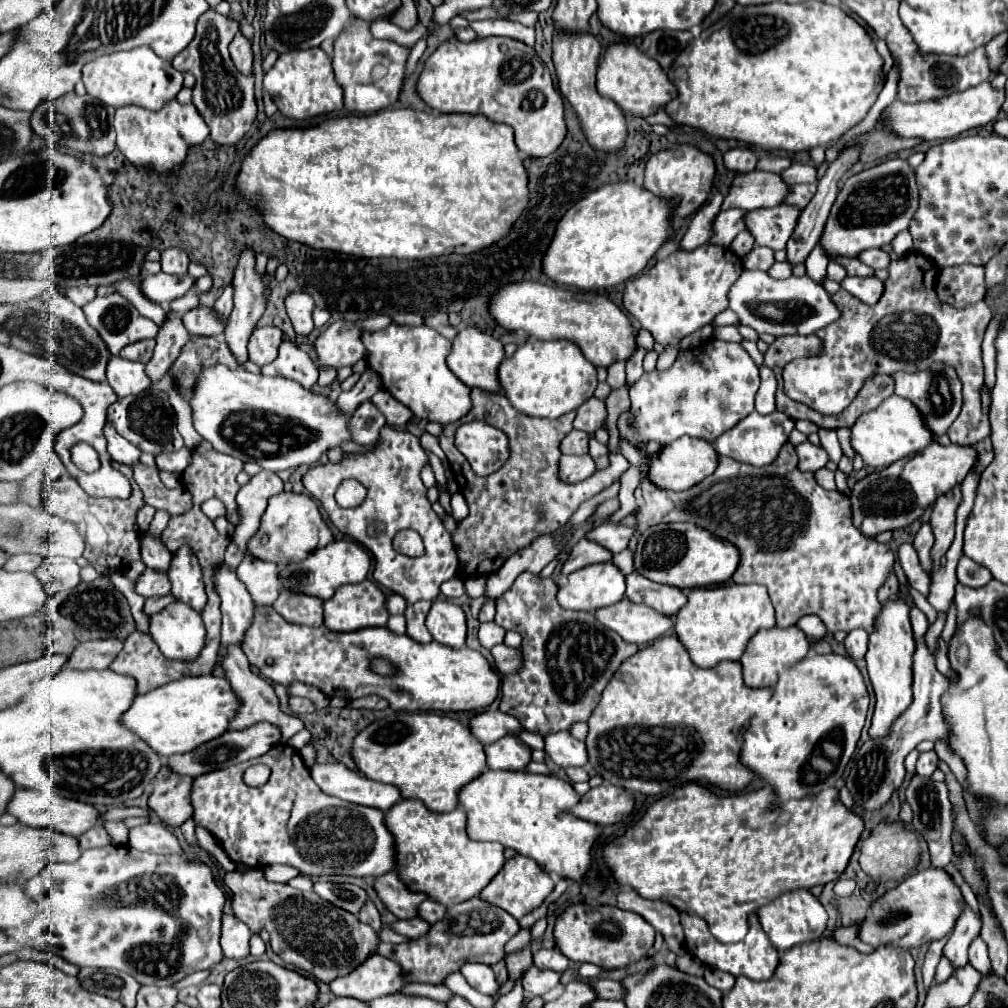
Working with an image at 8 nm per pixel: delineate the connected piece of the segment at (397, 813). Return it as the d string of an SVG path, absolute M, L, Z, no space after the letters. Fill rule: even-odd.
M400 800L384 816L384 824L394 836L396 874L408 890L422 892L442 906L454 906L480 894L506 862L502 844L468 838L466 812L462 808L438 814L428 810L420 800Z

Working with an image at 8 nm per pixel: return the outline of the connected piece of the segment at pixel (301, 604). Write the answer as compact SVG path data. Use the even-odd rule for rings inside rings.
M280 590L280 596L274 602L274 610L294 624L320 626L324 620L322 600L308 594L296 594L294 590Z

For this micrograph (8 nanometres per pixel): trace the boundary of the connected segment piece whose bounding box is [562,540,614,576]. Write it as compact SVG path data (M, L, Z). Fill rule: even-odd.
M580 540L574 548L572 548L572 554L570 558L566 560L564 568L562 568L562 574L568 576L572 574L574 570L580 570L584 566L590 566L590 564L598 564L598 562L608 562L612 560L612 552L604 550L604 546L592 542L592 540Z

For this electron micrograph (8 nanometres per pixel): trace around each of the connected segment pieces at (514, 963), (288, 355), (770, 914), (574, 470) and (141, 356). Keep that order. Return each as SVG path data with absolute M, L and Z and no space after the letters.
M531 942L520 952L509 954L506 959L506 967L508 970L508 977L515 982L521 976L522 972L529 969L533 965L533 956L530 951Z
M284 340L280 344L278 358L274 362L262 366L260 372L266 374L266 376L292 378L300 386L304 386L306 390L310 390L316 384L316 380L318 380L316 366L312 364L312 360L308 360L306 352L298 350L298 346L292 340Z
M792 890L792 892L780 894L780 898L774 898L770 904L762 906L758 910L758 916L760 916L762 928L768 934L770 942L780 952L788 950L788 948L792 948L796 944L802 944L802 942L810 942L814 938L820 938L822 930L826 930L826 920L828 920L828 914L826 914L824 906L808 890Z
M584 454L584 456L562 456L558 476L562 482L576 484L576 482L592 476L594 470L596 470L596 464L588 454Z
M148 338L148 340L140 340L140 342L134 342L134 344L128 344L120 356L122 358L128 358L128 360L138 360L142 364L146 364L150 358L152 358L152 350L154 350L154 340Z

